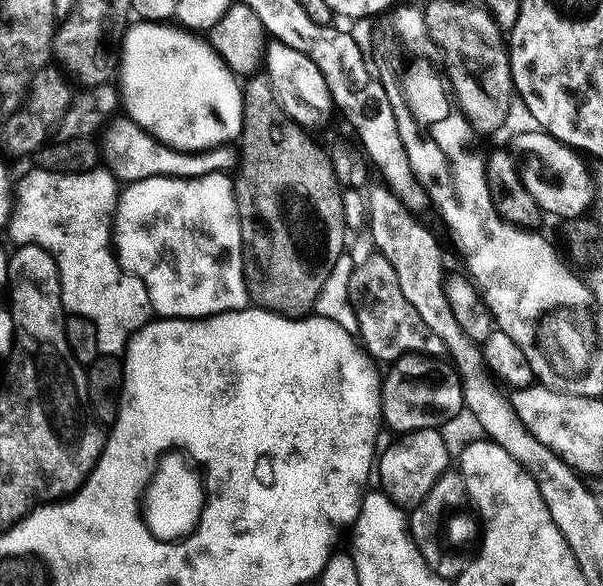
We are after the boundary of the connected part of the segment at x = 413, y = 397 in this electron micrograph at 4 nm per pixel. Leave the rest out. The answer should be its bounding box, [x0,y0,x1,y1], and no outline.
[382,354,463,433]

